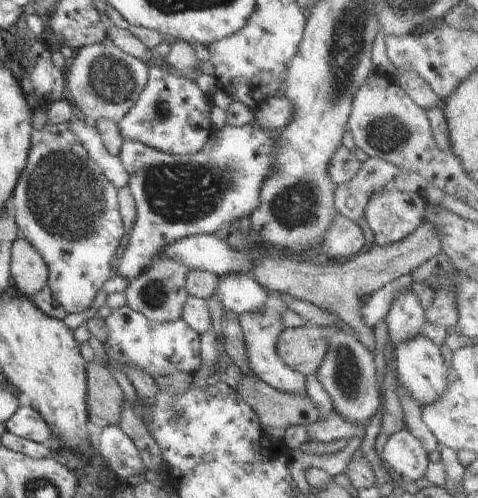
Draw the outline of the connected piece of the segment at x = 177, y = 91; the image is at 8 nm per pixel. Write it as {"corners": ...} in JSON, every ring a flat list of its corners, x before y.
{"corners":[[149,67,148,80,136,104,117,126,122,140,141,142,172,155,198,154,214,129,210,120,213,104,195,81,174,75,163,67]]}

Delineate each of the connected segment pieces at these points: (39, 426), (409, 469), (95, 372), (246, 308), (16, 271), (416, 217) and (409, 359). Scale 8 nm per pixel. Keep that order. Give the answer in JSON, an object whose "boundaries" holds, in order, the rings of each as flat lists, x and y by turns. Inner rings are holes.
{"boundaries":[[[22,401,22,405,18,407,12,418,4,423,4,426,8,432,12,432,16,436,40,444,51,438,49,426,40,414,25,401]],[[408,429,389,436,382,450,381,460,388,462,398,474,409,481,424,478,429,463,424,446]],[[95,360,86,363,85,369,88,385,86,394,88,420,102,429,118,425,124,404,122,388,118,386,118,382,104,362]],[[232,273,219,276,218,288,212,294,223,309,237,315,258,312,270,303,268,292,249,273]],[[20,236,11,246,11,280,13,289,32,298,47,286,49,270,42,256]],[[391,185,387,188,380,188,374,194,369,195,363,217,374,233,375,244,386,246,400,242,412,234,422,224,424,208,426,208,426,203,417,191,400,191]],[[420,332,414,338,408,338,408,342,400,342,395,347,395,358,396,374,418,406,428,406,440,400,448,386,449,367,442,357,439,346,430,341,424,332]]]}

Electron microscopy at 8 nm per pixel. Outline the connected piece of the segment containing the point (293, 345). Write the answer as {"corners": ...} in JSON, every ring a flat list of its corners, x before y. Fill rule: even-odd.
{"corners":[[309,323,284,329,276,342,282,362,305,377,315,375,328,354,324,331,321,326]]}

